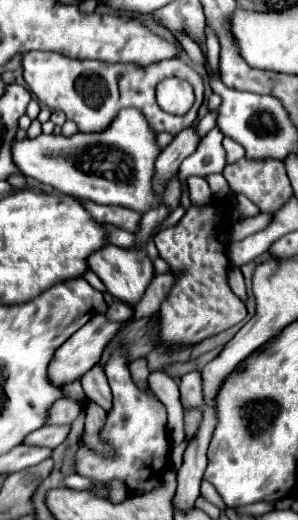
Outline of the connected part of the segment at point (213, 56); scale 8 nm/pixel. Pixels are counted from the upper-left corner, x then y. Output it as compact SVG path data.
M208 24L205 27L205 34L208 62L211 68L214 68L214 73L219 74L219 53L221 49L219 40Z

